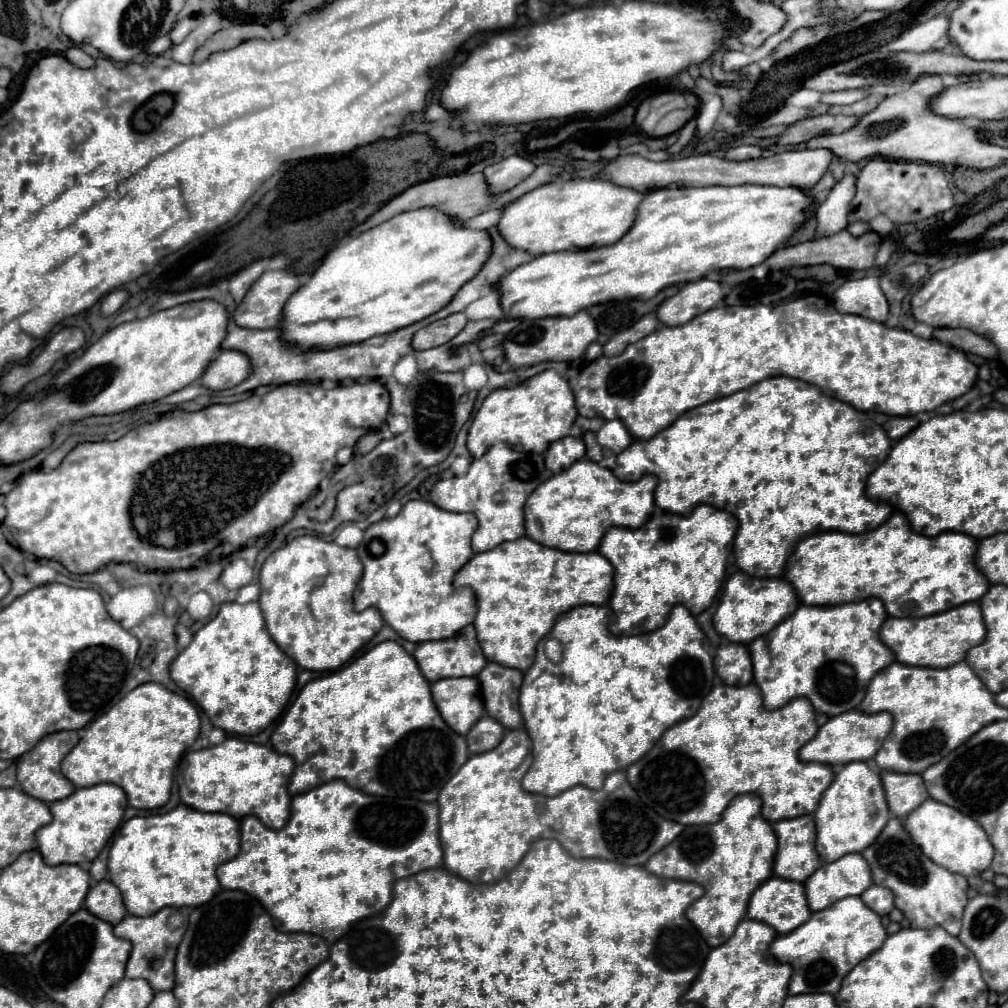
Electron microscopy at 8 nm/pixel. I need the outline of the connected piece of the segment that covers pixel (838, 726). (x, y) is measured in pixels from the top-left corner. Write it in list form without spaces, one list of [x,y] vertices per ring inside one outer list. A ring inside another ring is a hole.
[[[848,710],[844,714],[832,716],[818,734],[802,746],[800,760],[804,762],[822,762],[822,764],[848,764],[854,760],[870,760],[876,750],[880,750],[884,738],[892,730],[892,714],[878,712],[866,714],[862,710]]]

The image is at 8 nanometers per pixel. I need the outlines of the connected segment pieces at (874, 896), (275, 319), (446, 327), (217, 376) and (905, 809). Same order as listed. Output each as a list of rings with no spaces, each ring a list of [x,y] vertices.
[[[872,884],[864,894],[862,894],[862,900],[868,908],[872,908],[874,912],[878,912],[880,916],[884,914],[890,914],[890,910],[894,908],[894,894],[884,888],[884,886],[876,886]]]
[[[288,270],[264,272],[236,306],[232,318],[240,328],[266,330],[282,320],[284,302],[300,288],[300,278]]]
[[[462,312],[458,314],[450,314],[448,318],[436,320],[424,328],[420,328],[414,336],[412,336],[412,348],[416,352],[420,350],[428,350],[428,348],[436,348],[442,344],[448,344],[464,326],[466,326],[466,316]]]
[[[222,350],[204,370],[200,384],[208,390],[226,390],[248,378],[250,362],[244,354],[234,350]]]
[[[882,772],[882,784],[886,788],[886,800],[890,806],[890,814],[898,818],[906,818],[924,800],[930,798],[920,774]]]

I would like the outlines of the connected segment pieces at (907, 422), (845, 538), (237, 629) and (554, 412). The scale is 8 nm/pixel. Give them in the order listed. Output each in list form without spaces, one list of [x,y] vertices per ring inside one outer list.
[[[904,416],[904,418],[890,418],[884,424],[884,430],[892,440],[900,440],[902,436],[906,436],[916,426],[918,426],[918,420],[914,416]]]
[[[898,510],[882,526],[862,534],[818,532],[804,538],[796,546],[794,554],[788,558],[784,578],[792,582],[798,598],[804,604],[832,606],[844,602],[858,602],[868,596],[874,596],[884,602],[888,616],[922,618],[924,614],[938,614],[964,602],[978,602],[988,592],[990,582],[976,566],[976,552],[976,538],[962,532],[944,532],[934,538],[916,534],[910,528],[910,522],[904,516],[904,512]]]
[[[224,602],[216,618],[212,618],[206,626],[202,626],[194,634],[190,646],[184,648],[170,666],[170,678],[196,700],[196,704],[206,712],[212,724],[216,728],[226,730],[228,734],[240,734],[240,736],[254,736],[262,732],[282,714],[284,706],[292,696],[296,684],[296,672],[298,672],[296,662],[290,656],[286,656],[276,646],[276,642],[272,642],[258,602],[248,602],[248,604]]]
[[[544,370],[518,384],[516,388],[494,390],[484,400],[468,430],[468,450],[474,458],[480,458],[488,448],[508,444],[522,446],[524,452],[542,454],[554,440],[570,434],[576,416],[578,412],[574,404],[574,394],[568,382],[554,370]]]

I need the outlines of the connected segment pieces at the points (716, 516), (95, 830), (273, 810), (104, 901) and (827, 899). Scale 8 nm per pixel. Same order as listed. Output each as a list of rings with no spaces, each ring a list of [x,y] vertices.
[[[702,504],[688,516],[660,512],[652,520],[646,522],[646,530],[644,528],[636,528],[636,530],[612,528],[612,530],[608,530],[608,534],[602,538],[598,552],[602,556],[606,556],[614,566],[614,592],[610,596],[608,606],[614,610],[616,620],[610,626],[610,630],[614,634],[622,634],[622,636],[636,636],[636,634],[646,634],[646,632],[658,630],[660,626],[664,626],[670,610],[676,604],[688,606],[688,610],[694,616],[704,612],[712,604],[712,600],[716,598],[718,590],[724,584],[726,558],[732,552],[736,528],[738,528],[736,516],[732,516],[724,510],[718,510],[714,506]]]
[[[116,784],[76,788],[74,794],[70,794],[68,798],[52,802],[50,812],[54,820],[36,832],[36,844],[44,862],[48,862],[50,866],[92,862],[102,852],[106,842],[112,838],[114,830],[118,828],[124,816],[126,806],[126,794]]]
[[[226,738],[222,744],[188,752],[176,772],[180,800],[202,812],[224,812],[234,818],[256,814],[268,828],[282,828],[290,818],[288,782],[294,772],[294,762],[274,748]]]
[[[100,880],[90,888],[84,908],[110,924],[118,924],[126,916],[122,894],[110,880]]]
[[[846,854],[822,864],[806,882],[810,910],[824,910],[846,896],[860,896],[872,884],[872,870],[862,854]]]

